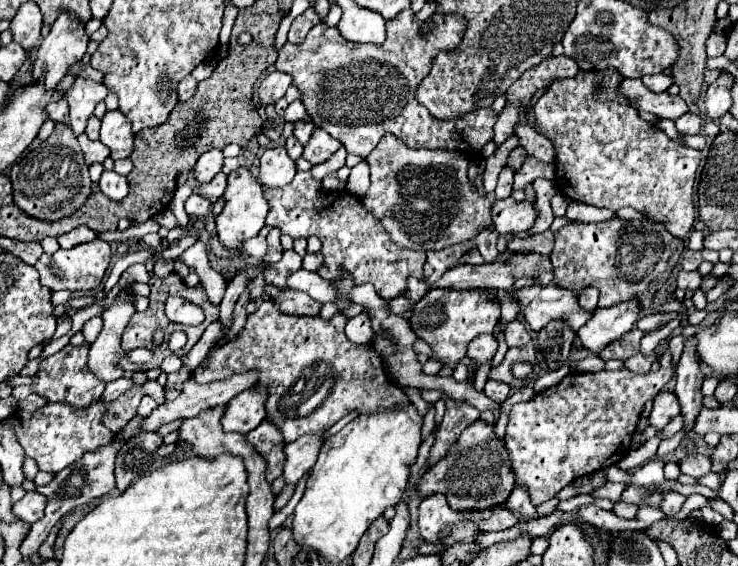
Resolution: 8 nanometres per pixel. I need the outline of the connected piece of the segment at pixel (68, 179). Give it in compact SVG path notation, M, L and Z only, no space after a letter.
M65 123L55 125L47 141L39 143L37 149L31 149L25 155L25 159L17 161L17 165L11 167L9 177L13 183L13 203L21 207L21 211L31 213L31 217L47 221L57 221L75 213L75 209L79 209L81 203L85 203L85 199L91 195L87 163L73 129Z

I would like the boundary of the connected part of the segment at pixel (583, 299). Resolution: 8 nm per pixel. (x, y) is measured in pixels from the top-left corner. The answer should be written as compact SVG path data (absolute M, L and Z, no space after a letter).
M595 287L579 293L579 305L589 313L593 313L597 309L597 299L599 299L599 291Z

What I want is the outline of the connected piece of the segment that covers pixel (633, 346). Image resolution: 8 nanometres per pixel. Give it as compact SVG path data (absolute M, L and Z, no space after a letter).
M633 329L633 331L627 333L625 337L609 343L609 345L599 353L599 357L601 357L603 361L609 361L609 359L629 359L629 357L633 357L633 355L639 351L639 339L641 339L641 335L643 335L643 333L641 333L639 329Z

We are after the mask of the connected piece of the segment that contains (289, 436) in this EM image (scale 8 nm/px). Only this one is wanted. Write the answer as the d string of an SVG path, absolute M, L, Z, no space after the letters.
M339 269L339 275L331 283L337 291L339 313L335 313L329 321L321 317L287 315L287 313L281 313L281 309L273 299L263 299L263 303L247 317L247 325L241 335L209 351L207 359L201 361L201 365L191 373L193 381L213 383L213 381L225 381L227 377L237 373L247 373L247 371L257 373L259 379L255 383L255 391L261 391L261 389L267 391L267 401L265 401L267 421L281 431L285 443L291 443L307 433L321 433L331 425L335 425L345 415L349 415L351 411L375 413L379 409L395 409L401 405L405 407L411 405L409 397L401 391L401 387L393 385L385 375L383 359L375 353L375 349L371 345L355 345L345 335L345 325L349 321L345 311L353 305L347 299L349 291L355 287L353 277L349 275L347 269Z

